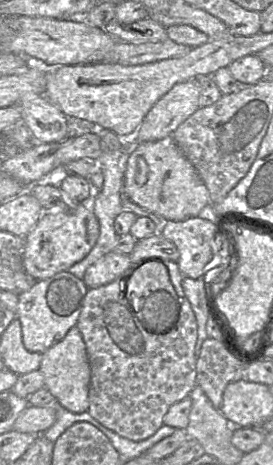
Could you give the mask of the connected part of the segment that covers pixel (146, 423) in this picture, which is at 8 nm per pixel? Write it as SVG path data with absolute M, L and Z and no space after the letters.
M149 258L132 263L127 270L112 282L97 288L89 288L83 300L82 310L76 326L85 342L91 369L88 412L106 428L133 441L144 440L152 436L163 425L163 417L170 406L189 396L196 385L195 345L197 342L197 321L182 289L182 280L183 274L177 262L160 258Z

